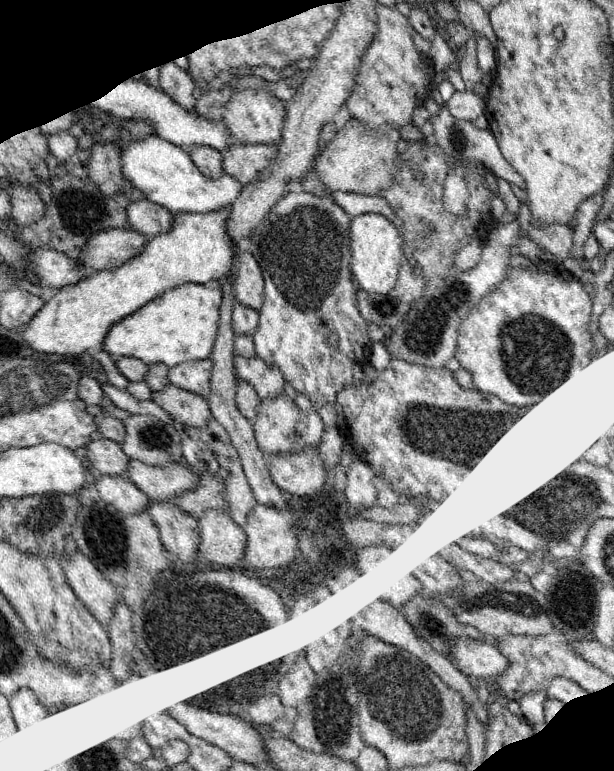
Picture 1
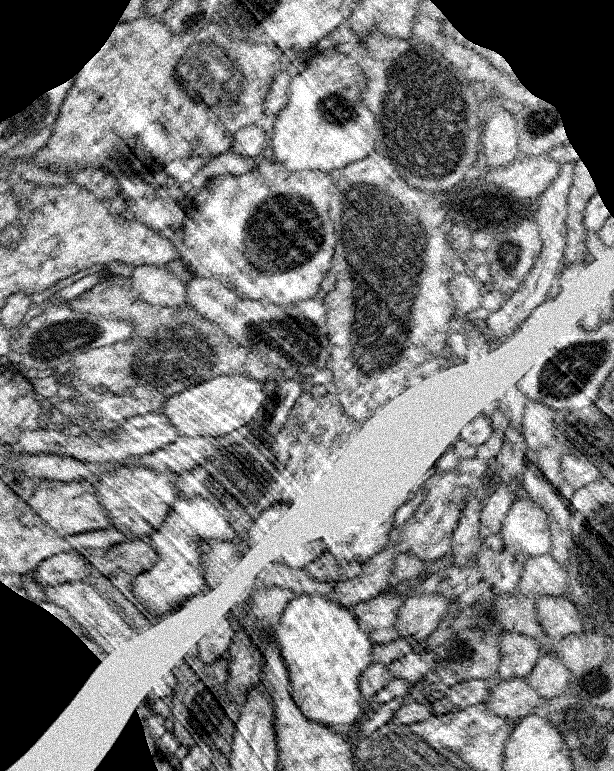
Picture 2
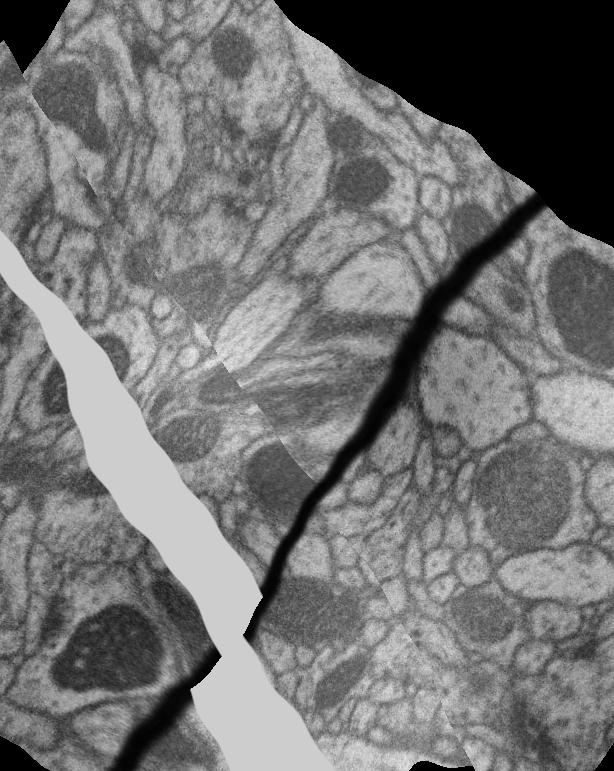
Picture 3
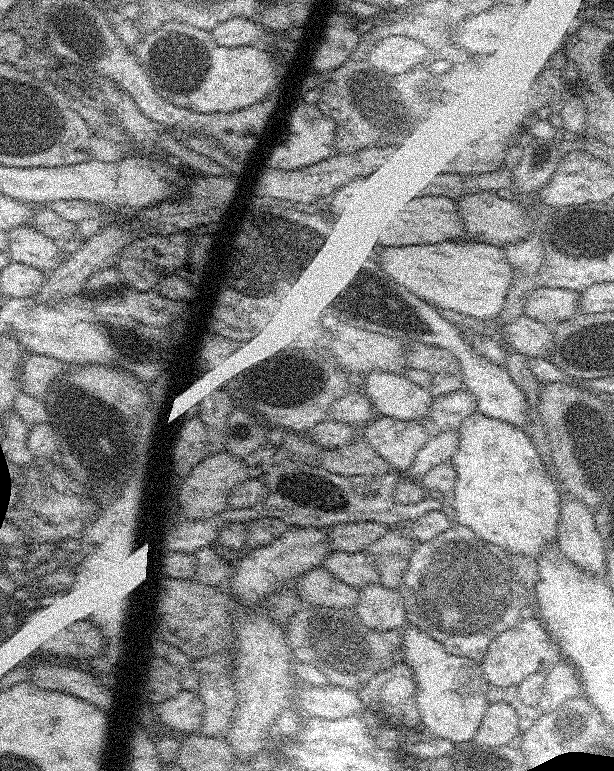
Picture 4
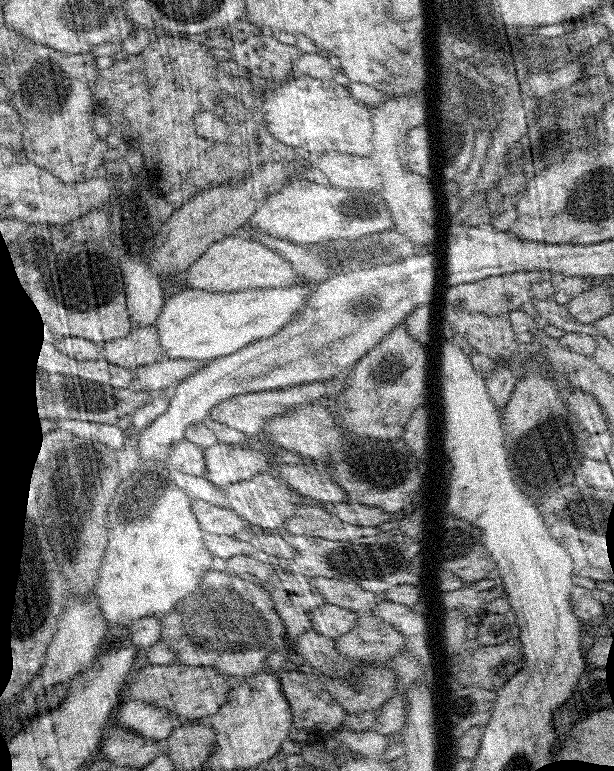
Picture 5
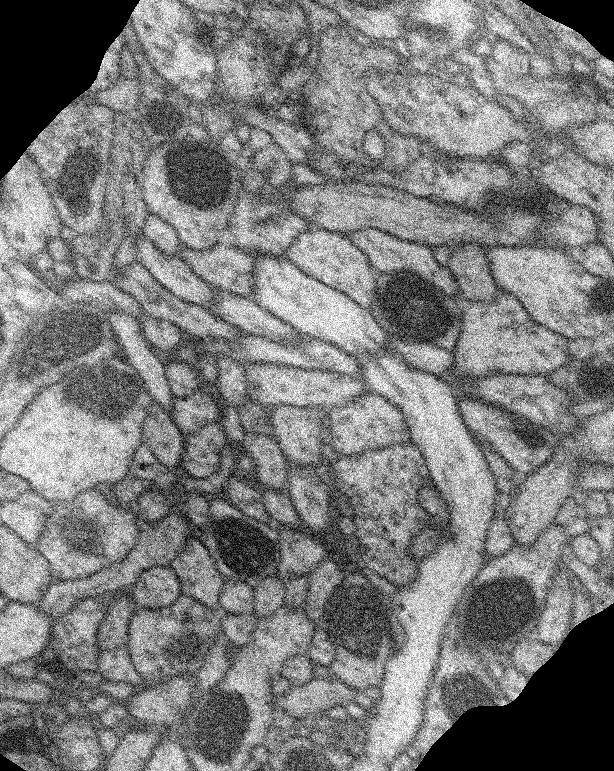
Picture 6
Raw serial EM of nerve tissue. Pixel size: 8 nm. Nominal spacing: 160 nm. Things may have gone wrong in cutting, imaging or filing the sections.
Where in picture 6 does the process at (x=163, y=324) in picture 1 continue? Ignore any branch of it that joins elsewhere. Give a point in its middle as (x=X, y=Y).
(x=86, y=430)

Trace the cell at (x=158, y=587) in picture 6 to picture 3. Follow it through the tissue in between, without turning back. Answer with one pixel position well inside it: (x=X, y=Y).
(x=438, y=561)

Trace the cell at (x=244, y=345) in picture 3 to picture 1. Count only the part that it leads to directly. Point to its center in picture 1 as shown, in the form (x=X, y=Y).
(x=376, y=255)

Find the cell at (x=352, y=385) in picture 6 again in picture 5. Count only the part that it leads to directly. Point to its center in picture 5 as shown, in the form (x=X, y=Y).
(x=245, y=414)

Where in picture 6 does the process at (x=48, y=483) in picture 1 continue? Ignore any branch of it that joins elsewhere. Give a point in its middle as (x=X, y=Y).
(x=18, y=633)

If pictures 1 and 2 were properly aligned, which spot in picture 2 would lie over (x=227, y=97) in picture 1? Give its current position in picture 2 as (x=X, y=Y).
(x=46, y=531)

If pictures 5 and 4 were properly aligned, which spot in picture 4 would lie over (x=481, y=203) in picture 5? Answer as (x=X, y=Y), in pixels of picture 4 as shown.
(x=143, y=131)

